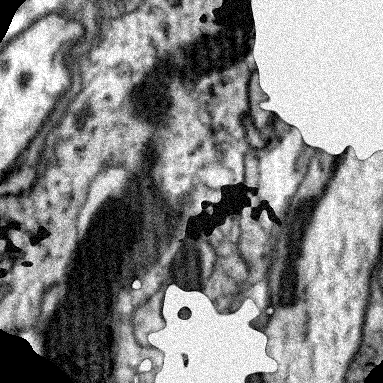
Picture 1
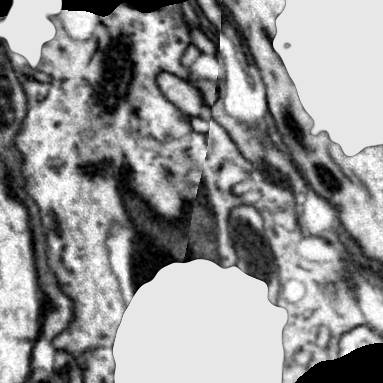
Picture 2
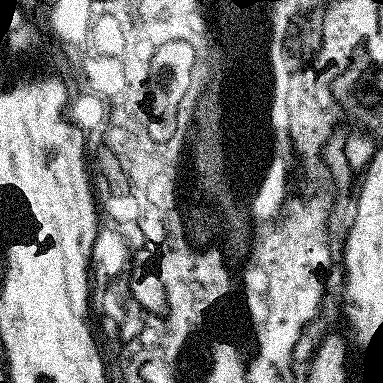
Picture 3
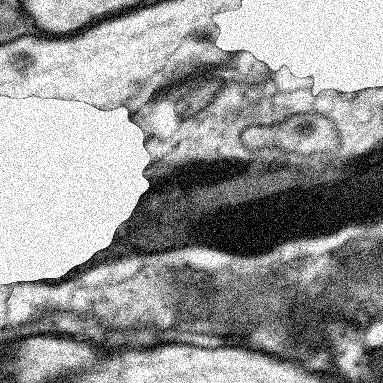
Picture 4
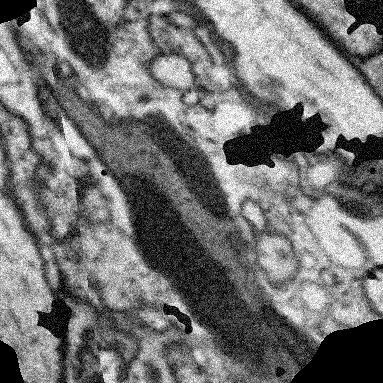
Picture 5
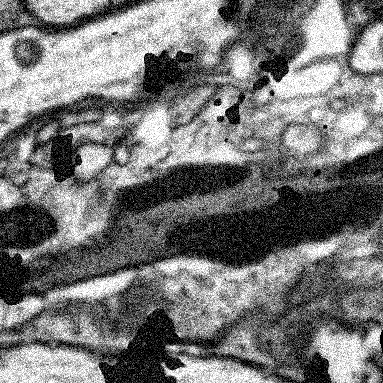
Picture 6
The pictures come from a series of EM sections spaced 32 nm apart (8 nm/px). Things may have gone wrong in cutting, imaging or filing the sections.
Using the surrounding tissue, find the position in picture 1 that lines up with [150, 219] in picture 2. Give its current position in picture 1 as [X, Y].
[153, 174]

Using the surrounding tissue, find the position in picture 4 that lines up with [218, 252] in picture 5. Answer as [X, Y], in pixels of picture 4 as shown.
[279, 184]

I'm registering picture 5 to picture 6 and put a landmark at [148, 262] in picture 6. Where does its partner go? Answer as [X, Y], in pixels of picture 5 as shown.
[105, 164]

